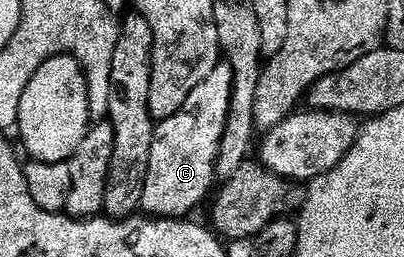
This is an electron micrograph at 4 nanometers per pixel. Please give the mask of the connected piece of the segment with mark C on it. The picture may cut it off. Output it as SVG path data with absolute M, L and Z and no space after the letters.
M220 61L189 93L185 105L168 119L158 120L153 145L149 153L149 173L145 177L142 210L148 216L160 219L177 219L190 216L191 210L210 196L213 191L211 182L216 182L215 162L221 133L229 113L229 101L233 89L233 73L226 61Z

